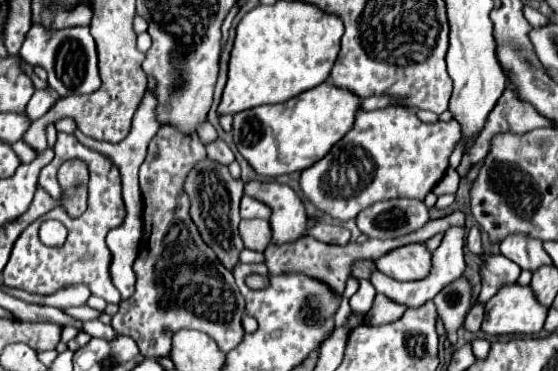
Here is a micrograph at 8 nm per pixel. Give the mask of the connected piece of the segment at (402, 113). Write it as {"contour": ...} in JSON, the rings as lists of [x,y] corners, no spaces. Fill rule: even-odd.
{"contour":[[[390,106],[372,112],[362,110],[356,116],[354,128],[328,152],[328,156],[322,162],[302,172],[300,186],[318,210],[338,220],[354,220],[362,208],[368,208],[370,204],[380,200],[390,200],[390,198],[424,200],[426,194],[442,180],[448,168],[448,158],[454,152],[458,140],[460,140],[460,132],[454,120],[426,124],[418,120],[412,108],[402,108],[402,106]]]}

